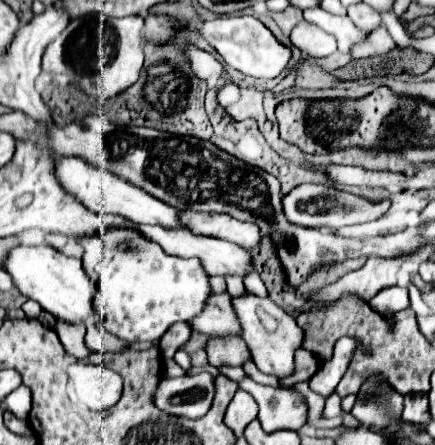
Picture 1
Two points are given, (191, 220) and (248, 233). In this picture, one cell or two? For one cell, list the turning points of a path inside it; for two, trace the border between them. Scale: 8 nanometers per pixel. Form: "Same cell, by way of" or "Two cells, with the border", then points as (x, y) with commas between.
Same cell, by way of (220, 224)

